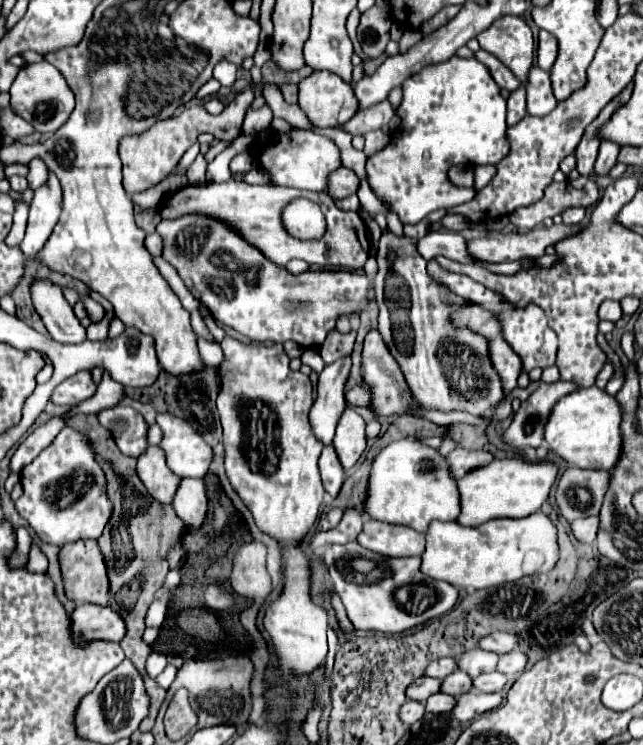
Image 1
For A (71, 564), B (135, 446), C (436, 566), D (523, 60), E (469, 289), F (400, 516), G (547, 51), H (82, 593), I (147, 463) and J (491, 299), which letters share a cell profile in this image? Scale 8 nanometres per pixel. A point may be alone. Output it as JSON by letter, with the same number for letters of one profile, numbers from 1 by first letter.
{"A":1,"B":2,"C":3,"D":4,"E":5,"F":6,"G":7,"H":1,"I":8,"J":5}

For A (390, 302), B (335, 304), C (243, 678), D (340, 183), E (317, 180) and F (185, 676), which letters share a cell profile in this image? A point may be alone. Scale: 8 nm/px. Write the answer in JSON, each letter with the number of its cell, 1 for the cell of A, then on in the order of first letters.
{"A":1,"B":2,"C":3,"D":4,"E":5,"F":3}

